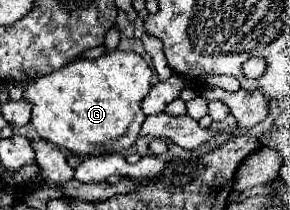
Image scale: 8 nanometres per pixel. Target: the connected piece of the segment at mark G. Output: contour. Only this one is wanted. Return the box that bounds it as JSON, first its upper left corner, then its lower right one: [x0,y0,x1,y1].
[22,50,152,156]

